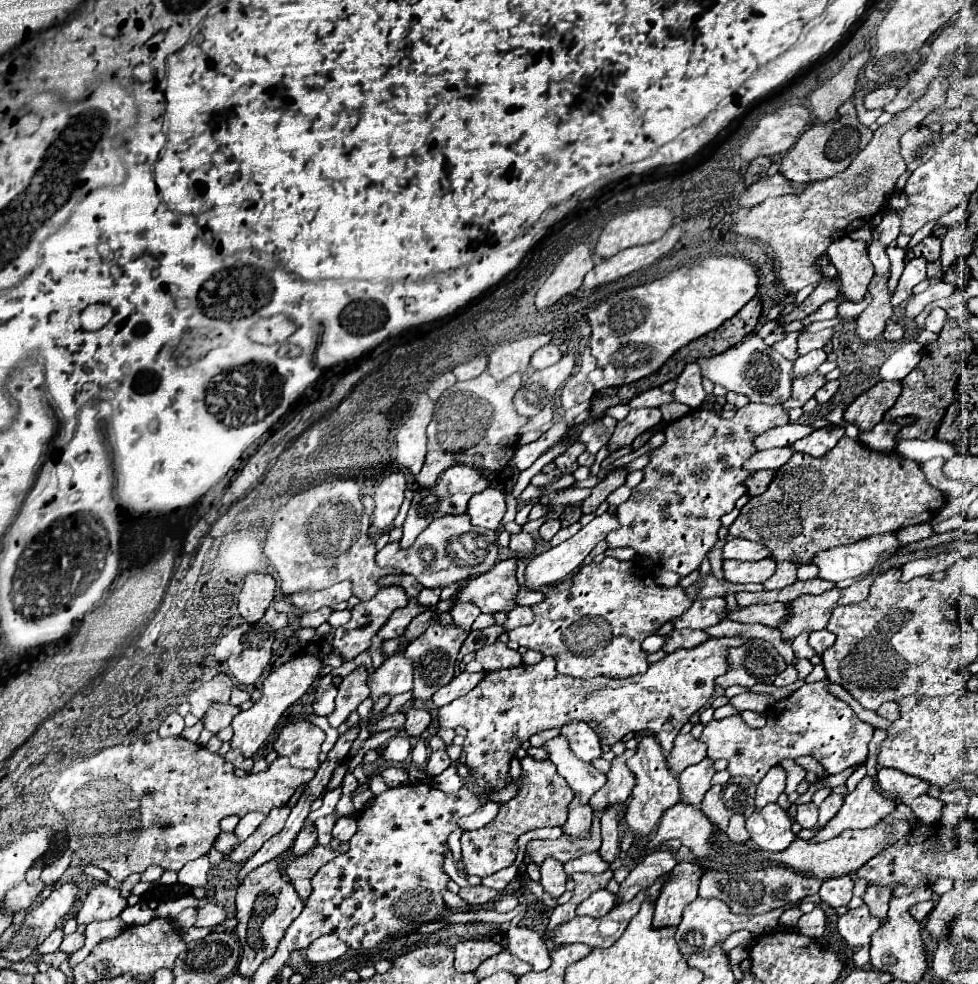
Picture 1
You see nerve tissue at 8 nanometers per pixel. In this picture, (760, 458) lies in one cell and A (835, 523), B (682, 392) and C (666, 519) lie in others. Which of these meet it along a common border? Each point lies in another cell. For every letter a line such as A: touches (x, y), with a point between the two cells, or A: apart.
A: touches (785, 462)
B: apart
C: touches (745, 460)

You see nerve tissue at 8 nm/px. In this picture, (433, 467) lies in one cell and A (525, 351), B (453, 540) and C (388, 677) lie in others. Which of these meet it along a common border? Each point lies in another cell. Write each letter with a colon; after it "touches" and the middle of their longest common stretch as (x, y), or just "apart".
A: touches (496, 379)
B: apart
C: apart

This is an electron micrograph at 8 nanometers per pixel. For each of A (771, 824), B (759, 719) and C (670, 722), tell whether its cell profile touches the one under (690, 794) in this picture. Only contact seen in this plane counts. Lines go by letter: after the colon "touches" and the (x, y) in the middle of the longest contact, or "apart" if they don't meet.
A: apart
B: apart
C: apart

